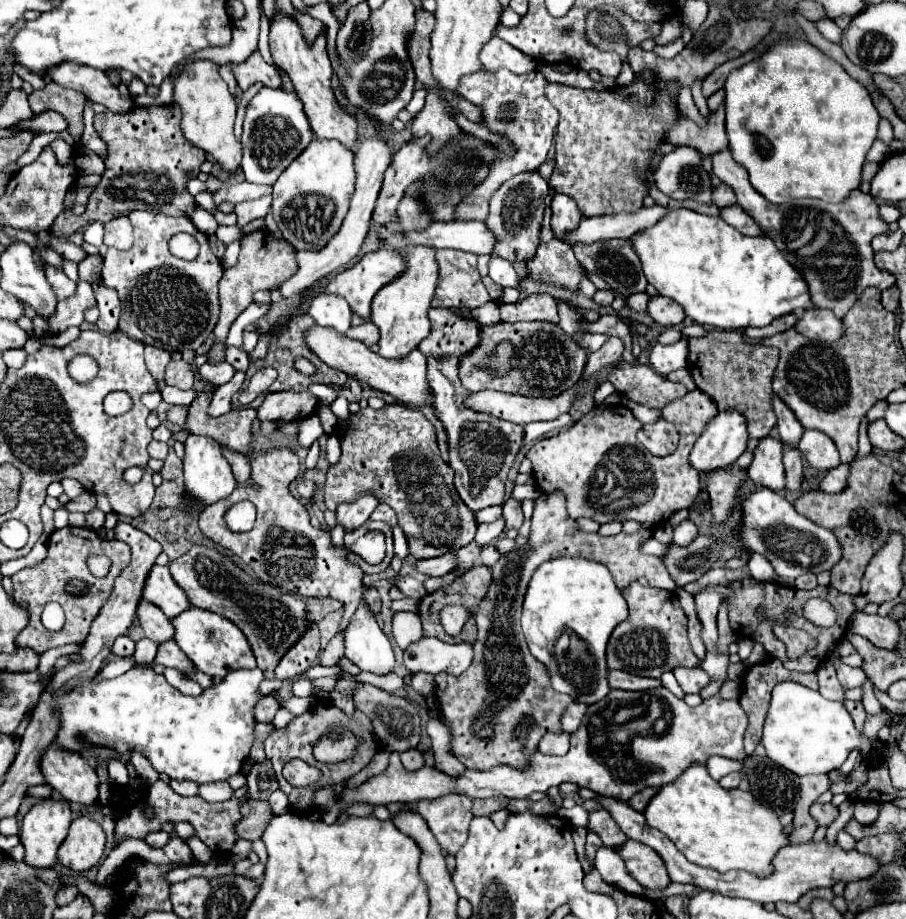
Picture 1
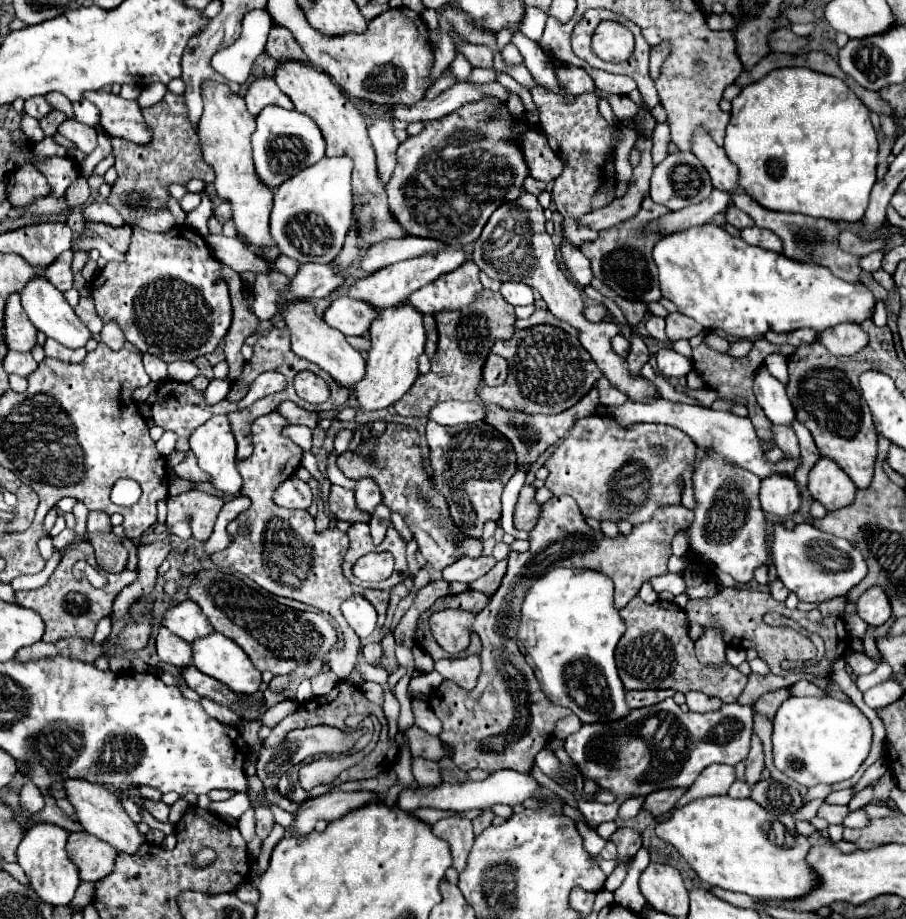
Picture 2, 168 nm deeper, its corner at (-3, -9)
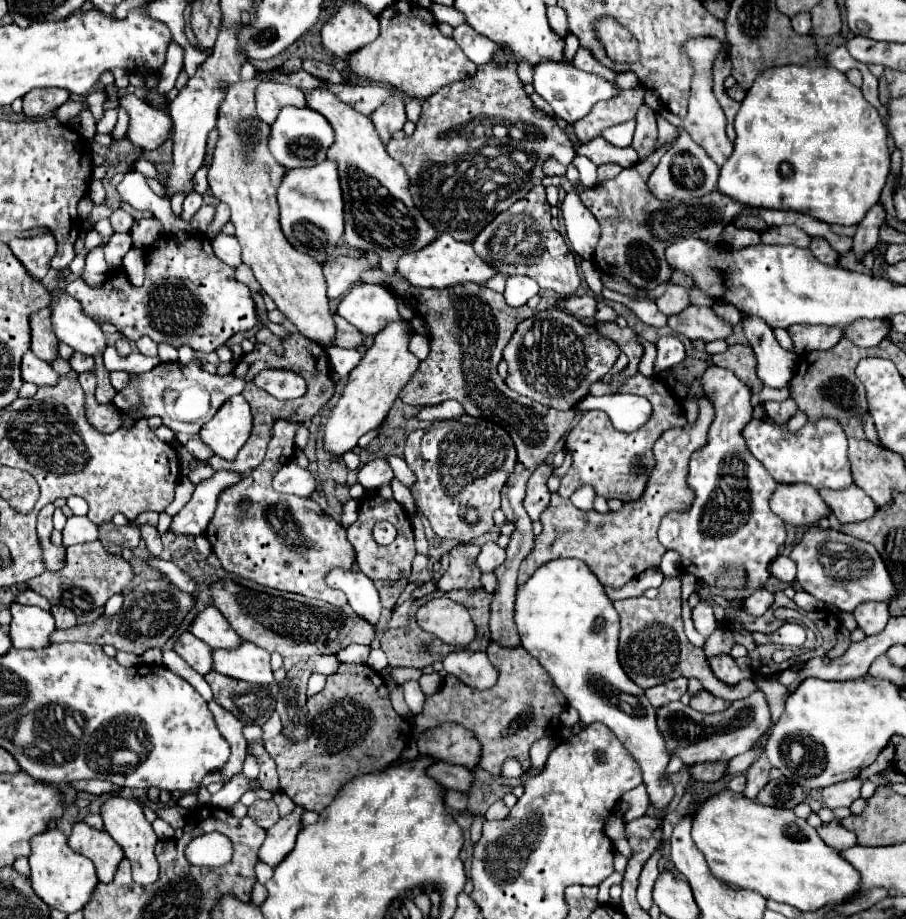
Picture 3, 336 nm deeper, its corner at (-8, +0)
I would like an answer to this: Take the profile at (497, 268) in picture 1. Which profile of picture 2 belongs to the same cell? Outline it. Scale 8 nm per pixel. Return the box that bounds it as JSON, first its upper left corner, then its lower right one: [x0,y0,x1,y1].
[500,281,534,307]

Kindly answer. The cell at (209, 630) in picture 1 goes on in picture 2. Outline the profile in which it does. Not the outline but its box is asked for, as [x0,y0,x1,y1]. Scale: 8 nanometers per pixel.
[192,631,260,693]

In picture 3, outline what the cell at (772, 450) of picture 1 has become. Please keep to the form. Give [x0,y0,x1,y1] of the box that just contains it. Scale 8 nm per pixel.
[771,486,831,528]

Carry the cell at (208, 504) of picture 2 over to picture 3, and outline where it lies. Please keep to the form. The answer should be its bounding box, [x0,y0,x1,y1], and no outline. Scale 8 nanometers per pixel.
[205,420,355,608]

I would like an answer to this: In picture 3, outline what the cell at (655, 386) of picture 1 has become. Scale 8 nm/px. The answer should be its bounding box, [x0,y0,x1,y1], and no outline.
[473,186,581,298]

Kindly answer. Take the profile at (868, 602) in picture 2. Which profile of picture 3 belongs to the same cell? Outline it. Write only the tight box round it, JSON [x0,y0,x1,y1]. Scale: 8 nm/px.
[853,602,889,636]

